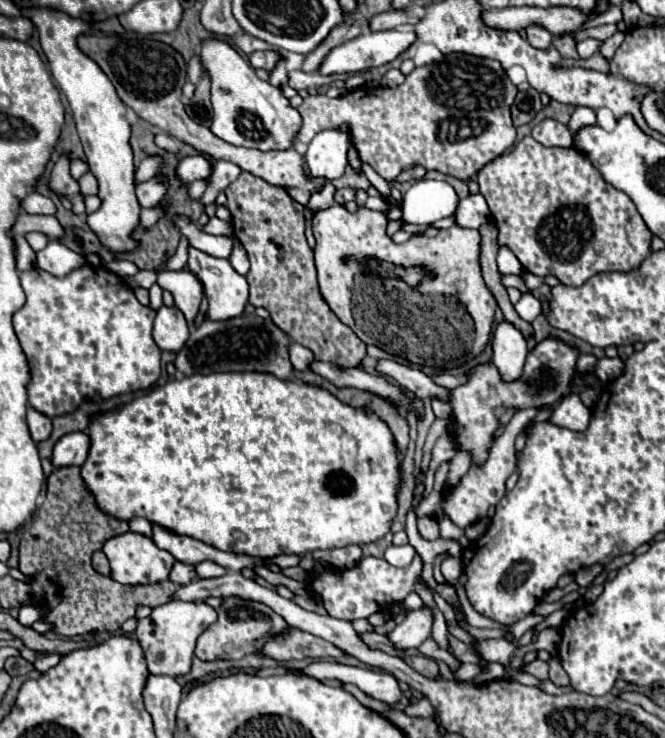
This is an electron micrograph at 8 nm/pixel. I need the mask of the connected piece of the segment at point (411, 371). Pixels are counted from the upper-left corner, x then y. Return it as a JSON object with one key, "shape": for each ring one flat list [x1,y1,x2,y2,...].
{"shape":[[379,361,377,369,395,379,399,385,403,385,405,389,409,389,411,393,415,393,417,397,421,399,441,399,445,403,449,403,449,397,451,397,451,391,437,385,431,377,427,377,421,369,417,367,409,367,409,365,401,365,401,363,395,363,395,361]]}

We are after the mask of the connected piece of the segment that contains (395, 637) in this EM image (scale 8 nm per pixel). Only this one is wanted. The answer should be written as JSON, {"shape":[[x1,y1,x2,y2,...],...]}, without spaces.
{"shape":[[427,607,419,611,411,611,403,623,399,623,385,637,393,643,395,649,411,649,419,647,431,635,431,611]]}

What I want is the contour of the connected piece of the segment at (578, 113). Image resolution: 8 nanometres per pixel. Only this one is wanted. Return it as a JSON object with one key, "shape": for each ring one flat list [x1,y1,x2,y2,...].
{"shape":[[577,107,575,113,569,119,569,129,579,129,581,125,593,125,596,123,595,111,591,107]]}

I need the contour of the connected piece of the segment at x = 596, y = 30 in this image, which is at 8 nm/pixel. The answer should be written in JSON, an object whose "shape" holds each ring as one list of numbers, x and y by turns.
{"shape":[[599,25,599,27,589,27,589,29,579,29,579,31,573,35,573,39,579,43,579,41,581,41,581,35,583,35,583,37,595,37,595,39,599,39,599,41,605,41,605,39,609,39,615,31,617,31,617,25]]}

